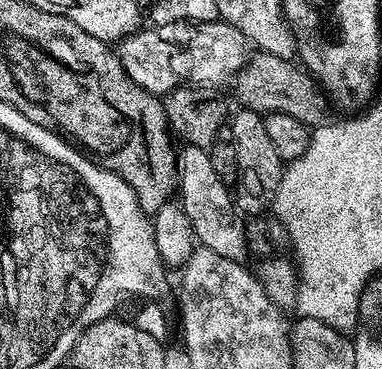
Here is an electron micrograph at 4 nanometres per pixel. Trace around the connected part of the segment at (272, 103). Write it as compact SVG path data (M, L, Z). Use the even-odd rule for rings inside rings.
M262 52L252 53L243 63L243 69L235 75L234 86L235 98L242 109L255 110L264 116L269 114L293 116L293 120L299 120L309 128L314 128L324 121L325 98L320 87L306 69L300 68L290 58Z

